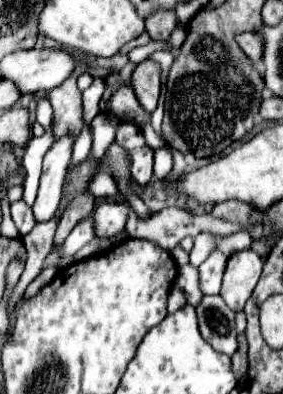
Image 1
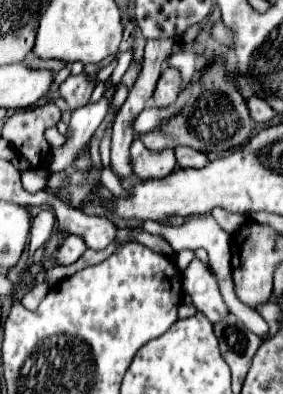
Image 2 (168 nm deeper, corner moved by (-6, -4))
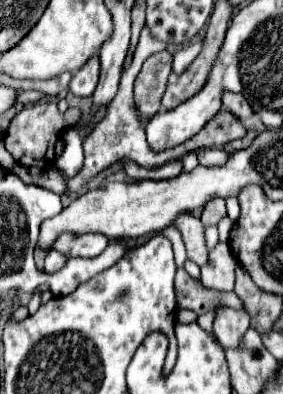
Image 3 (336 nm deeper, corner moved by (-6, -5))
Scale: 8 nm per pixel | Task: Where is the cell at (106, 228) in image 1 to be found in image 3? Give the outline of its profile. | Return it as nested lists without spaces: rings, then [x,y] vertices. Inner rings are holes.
[[[62,234],[53,248],[64,252],[68,258],[74,256],[94,258],[102,254],[106,246],[108,246],[108,238],[104,238],[104,234]]]

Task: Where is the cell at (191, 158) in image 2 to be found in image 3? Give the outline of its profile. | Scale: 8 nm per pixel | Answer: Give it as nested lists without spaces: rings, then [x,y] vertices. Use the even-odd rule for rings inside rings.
[[[208,148],[208,150],[196,150],[198,162],[204,166],[216,166],[216,164],[224,164],[228,158],[228,152],[222,148]]]

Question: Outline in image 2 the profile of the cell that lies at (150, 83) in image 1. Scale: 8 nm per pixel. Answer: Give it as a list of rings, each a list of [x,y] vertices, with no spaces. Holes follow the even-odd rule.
[[[166,69],[160,75],[160,81],[156,85],[156,93],[154,93],[154,105],[156,107],[168,107],[176,101],[178,93],[182,91],[182,77],[180,71],[176,69]]]

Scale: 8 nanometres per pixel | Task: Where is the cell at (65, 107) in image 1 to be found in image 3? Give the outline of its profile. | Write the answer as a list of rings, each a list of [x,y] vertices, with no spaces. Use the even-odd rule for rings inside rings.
[[[94,56],[92,60],[88,60],[88,66],[84,66],[80,72],[76,72],[70,80],[68,90],[76,96],[90,96],[98,84],[98,56]]]

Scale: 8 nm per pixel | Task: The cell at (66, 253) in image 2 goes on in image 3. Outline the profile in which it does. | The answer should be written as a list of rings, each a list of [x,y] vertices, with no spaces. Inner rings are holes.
[[[50,250],[48,256],[46,256],[46,264],[44,264],[44,270],[46,272],[58,272],[64,264],[66,264],[68,258],[64,258],[64,254],[60,254],[58,250]]]

